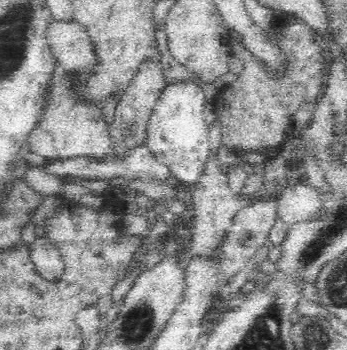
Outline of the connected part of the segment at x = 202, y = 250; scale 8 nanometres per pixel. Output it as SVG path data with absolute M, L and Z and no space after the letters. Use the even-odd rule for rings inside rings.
M209 156L201 182L191 191L194 209L188 251L198 258L212 258L212 260L219 258L228 230L232 227L234 216L244 209L240 203L240 196L230 190L228 175L222 173L220 166L217 158Z

